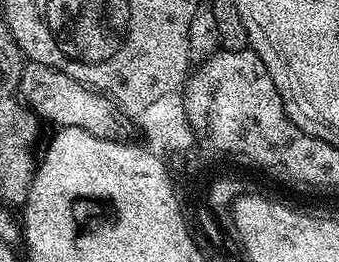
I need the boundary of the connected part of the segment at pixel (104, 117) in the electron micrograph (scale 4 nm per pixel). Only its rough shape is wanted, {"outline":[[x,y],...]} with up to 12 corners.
{"outline":[[27,61],[18,92],[55,127],[110,141],[132,118],[112,97]]}

